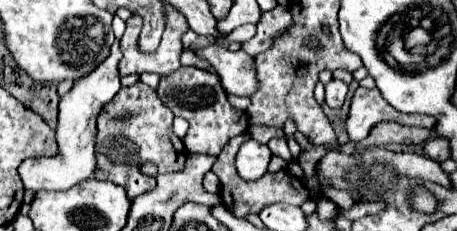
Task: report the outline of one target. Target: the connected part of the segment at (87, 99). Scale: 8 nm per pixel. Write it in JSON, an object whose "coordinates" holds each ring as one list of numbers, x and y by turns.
{"coordinates":[[118,44,112,46,112,54,100,64,88,78,80,78,74,82,74,88,60,100,60,112,58,112,58,128,56,128,56,142,58,142,58,154,52,158,36,158,34,162,24,160,20,164,20,178,24,182,26,190,68,190,72,186,78,186,86,180,92,180,96,176,96,118,106,102,114,98,114,94,120,90,120,76,118,76,118,60,120,60,120,48]]}

